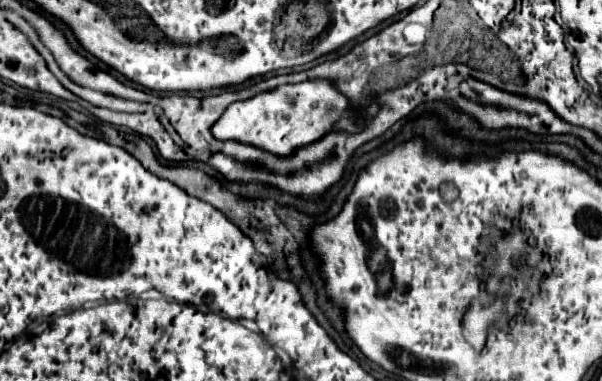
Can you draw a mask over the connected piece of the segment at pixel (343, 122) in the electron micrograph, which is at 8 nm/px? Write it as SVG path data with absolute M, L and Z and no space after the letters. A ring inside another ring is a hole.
M307 80L301 84L287 84L271 92L261 92L243 102L233 102L231 108L227 108L225 114L215 122L211 132L219 140L231 138L285 156L295 148L321 138L333 126L333 120L337 122L337 128L355 132L357 128L347 106L347 98L339 94L329 80Z

